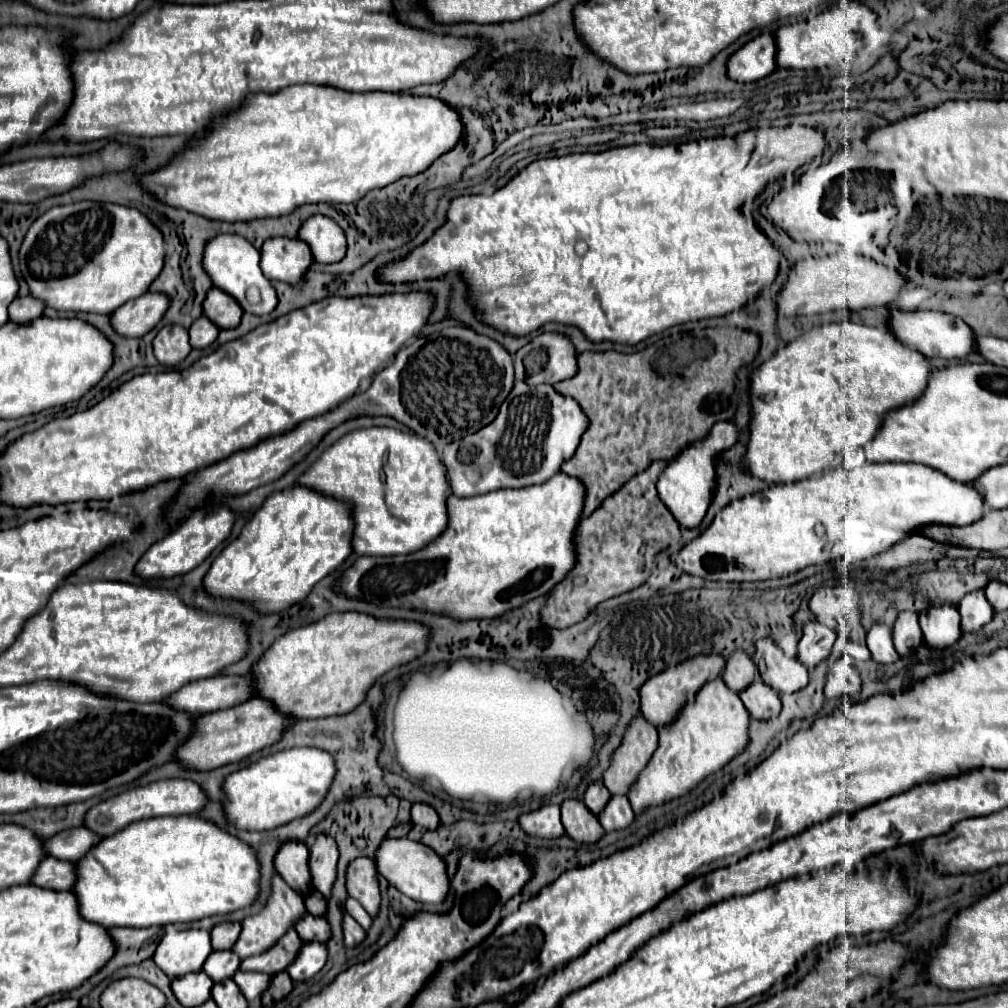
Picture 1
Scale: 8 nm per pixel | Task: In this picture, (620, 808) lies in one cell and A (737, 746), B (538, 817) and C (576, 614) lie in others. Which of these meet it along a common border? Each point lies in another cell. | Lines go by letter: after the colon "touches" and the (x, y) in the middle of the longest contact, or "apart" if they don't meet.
A: touches (630, 804)
B: apart
C: apart

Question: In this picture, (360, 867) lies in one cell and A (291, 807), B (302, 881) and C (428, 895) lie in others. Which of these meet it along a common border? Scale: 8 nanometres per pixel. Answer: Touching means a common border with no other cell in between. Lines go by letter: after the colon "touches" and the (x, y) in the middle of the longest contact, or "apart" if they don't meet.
A: apart
B: apart
C: touches (375, 867)

